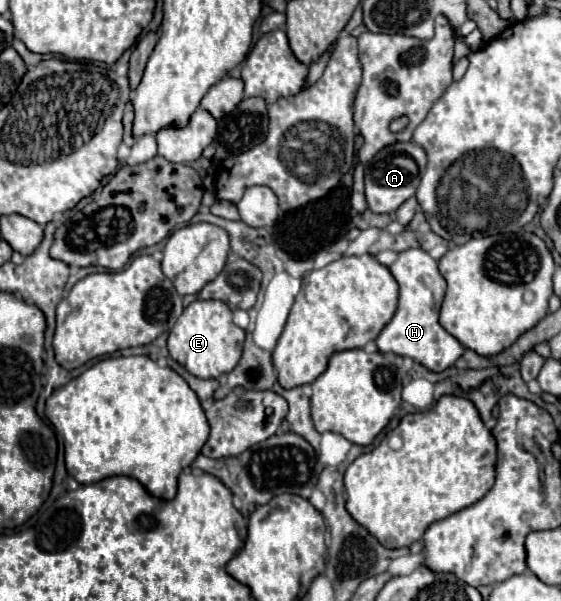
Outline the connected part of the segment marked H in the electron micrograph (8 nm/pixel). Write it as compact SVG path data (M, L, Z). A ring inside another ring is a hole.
M407 249L399 253L399 259L389 269L399 283L399 307L377 337L379 351L407 355L431 371L443 371L451 367L463 355L465 347L439 325L439 307L445 297L445 279L437 269L437 261L423 249Z

